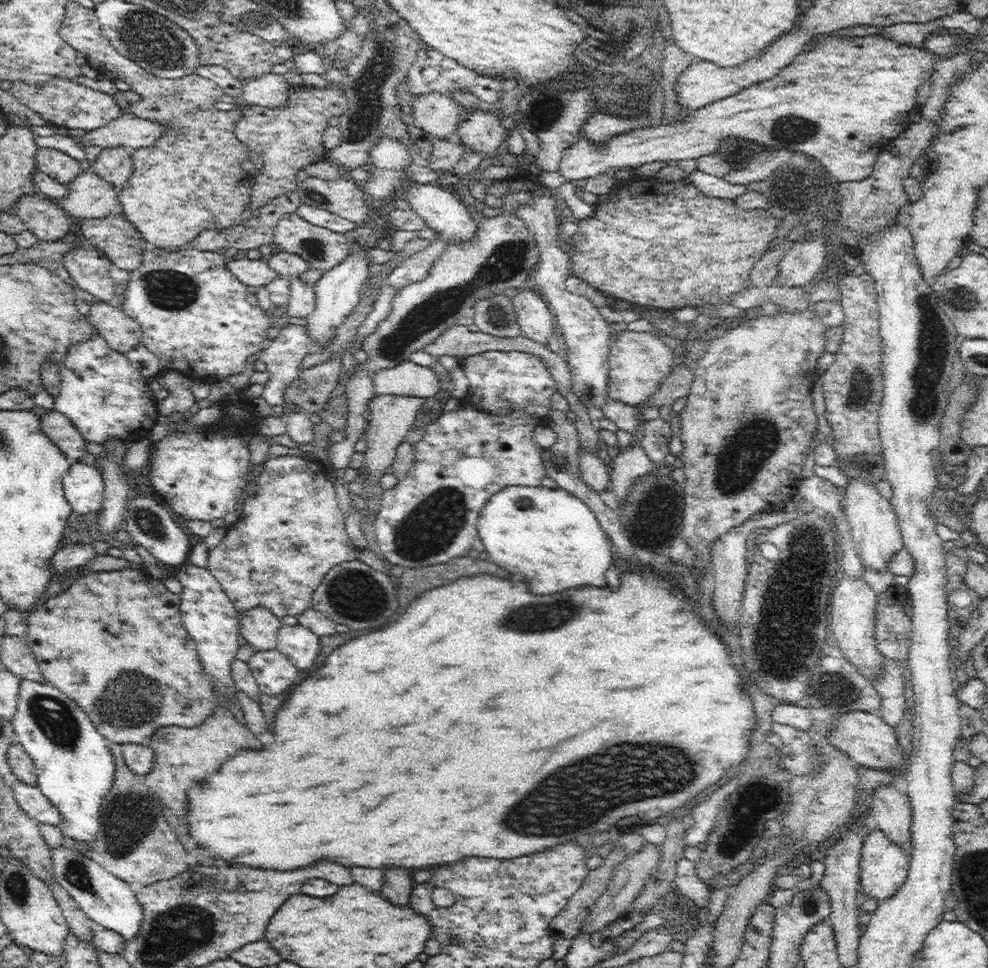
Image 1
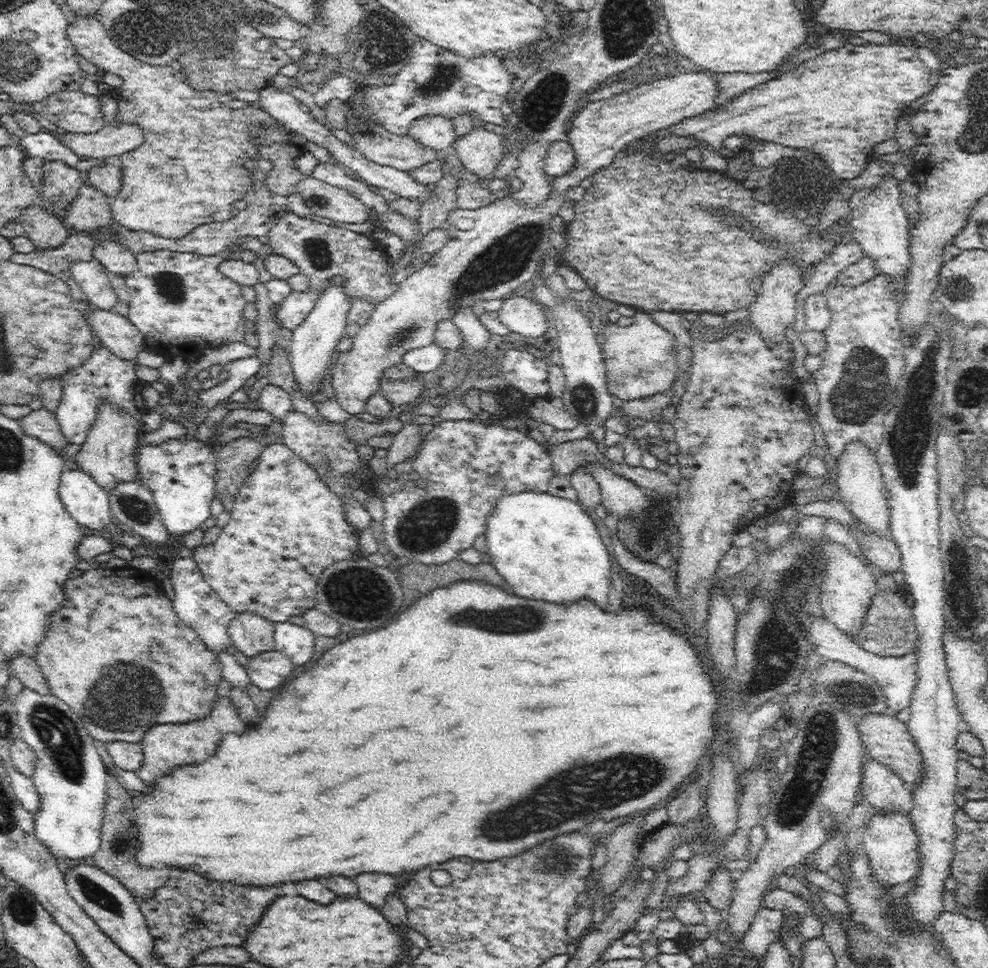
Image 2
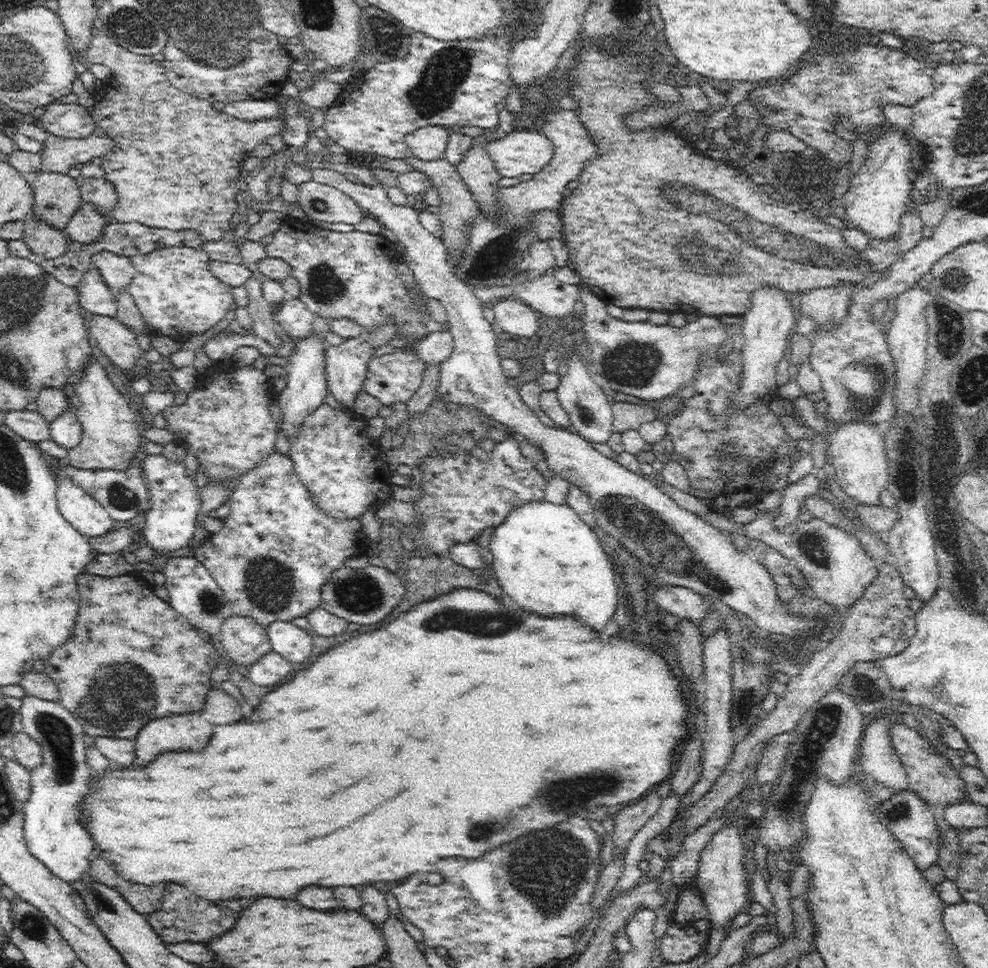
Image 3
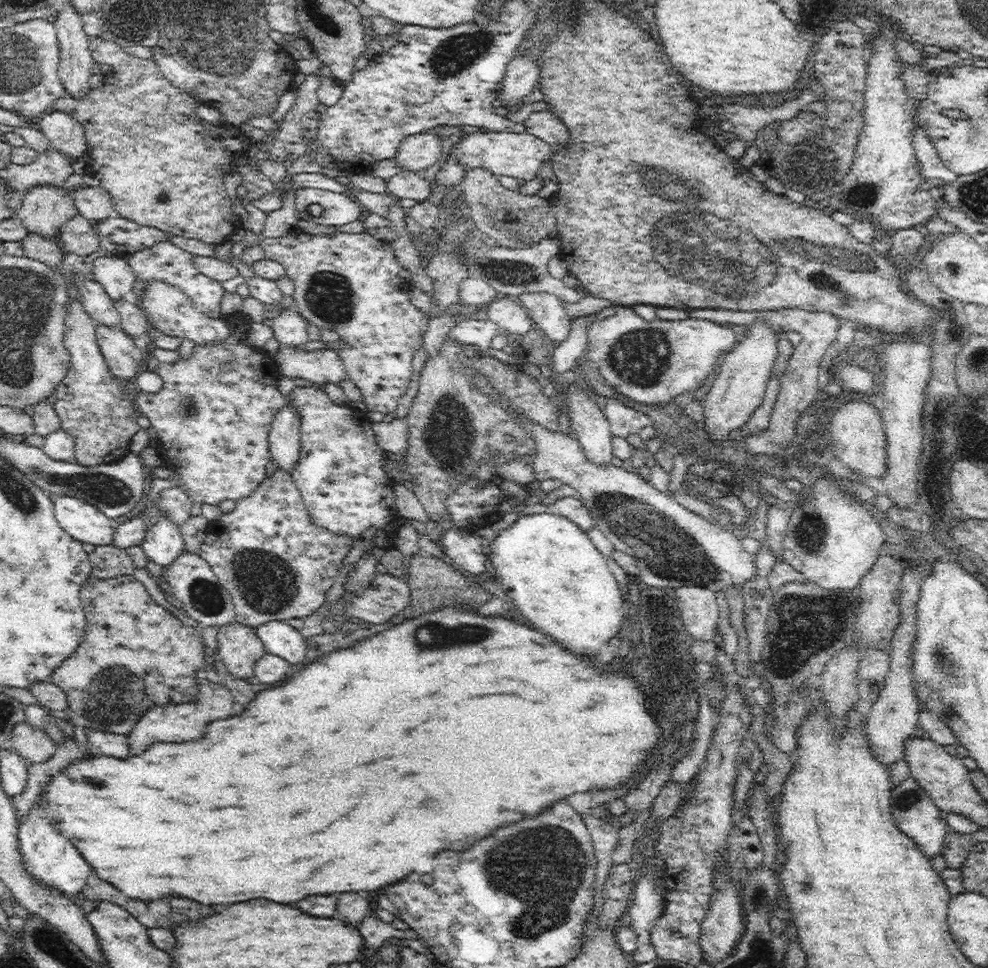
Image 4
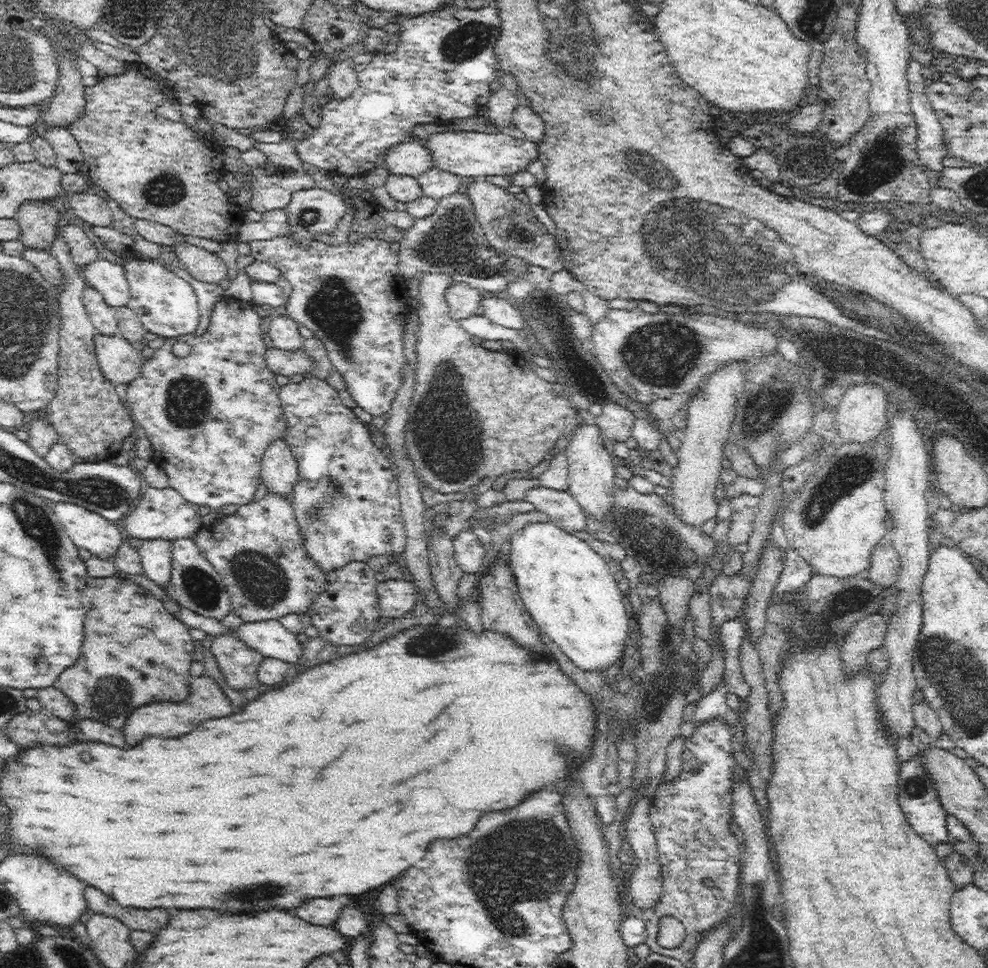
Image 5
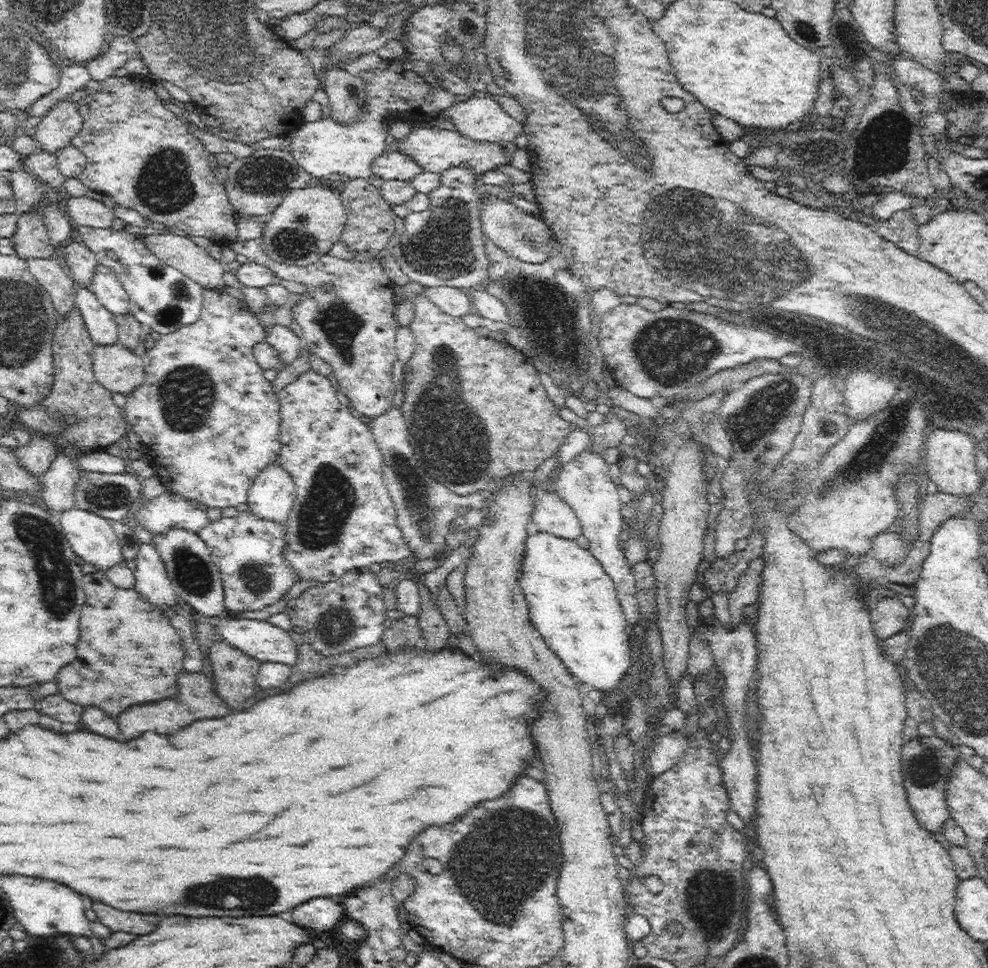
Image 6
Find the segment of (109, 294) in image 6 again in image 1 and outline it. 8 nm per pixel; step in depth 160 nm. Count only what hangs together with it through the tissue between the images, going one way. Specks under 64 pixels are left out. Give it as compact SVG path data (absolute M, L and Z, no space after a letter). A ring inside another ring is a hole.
M120 209L113 212L112 215L101 219L85 219L82 221L81 231L82 239L88 242L93 248L104 252L113 262L113 267L128 272L140 267L143 258L143 250L140 248L140 240L143 237L140 231L124 216Z

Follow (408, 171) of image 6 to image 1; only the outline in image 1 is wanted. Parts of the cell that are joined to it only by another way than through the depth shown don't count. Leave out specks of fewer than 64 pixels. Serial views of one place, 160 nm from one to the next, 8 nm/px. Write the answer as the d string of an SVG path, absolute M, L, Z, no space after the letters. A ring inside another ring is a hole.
M429 92L418 95L410 107L408 119L427 133L449 138L463 121L462 106L452 96Z

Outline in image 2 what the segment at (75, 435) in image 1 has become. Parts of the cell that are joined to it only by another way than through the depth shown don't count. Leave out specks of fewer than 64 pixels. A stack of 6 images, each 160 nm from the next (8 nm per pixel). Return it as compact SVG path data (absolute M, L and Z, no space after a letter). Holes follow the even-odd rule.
M44 407L18 418L18 421L20 421L20 427L24 429L28 436L40 439L60 453L62 448L69 444L68 439L60 431L56 413L46 410Z

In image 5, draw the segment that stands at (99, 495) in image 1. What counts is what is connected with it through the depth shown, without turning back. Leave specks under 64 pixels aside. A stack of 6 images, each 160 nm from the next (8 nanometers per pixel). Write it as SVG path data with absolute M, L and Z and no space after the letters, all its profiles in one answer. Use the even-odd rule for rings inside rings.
M71 502L54 503L52 508L74 544L78 548L86 548L96 557L108 558L116 554L118 547L123 543L122 532L118 530L117 526L95 512Z

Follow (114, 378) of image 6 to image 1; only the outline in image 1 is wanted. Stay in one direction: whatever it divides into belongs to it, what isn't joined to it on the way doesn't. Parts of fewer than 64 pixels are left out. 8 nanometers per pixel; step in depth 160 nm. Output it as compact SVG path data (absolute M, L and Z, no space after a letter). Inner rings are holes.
M96 300L88 318L96 333L102 335L115 351L128 352L141 344L140 324L109 302Z

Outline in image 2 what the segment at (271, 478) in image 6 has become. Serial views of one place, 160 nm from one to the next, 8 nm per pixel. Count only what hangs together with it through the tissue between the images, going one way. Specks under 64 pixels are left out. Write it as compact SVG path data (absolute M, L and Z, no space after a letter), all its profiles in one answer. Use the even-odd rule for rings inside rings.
M334 278L326 286L326 290L315 296L315 306L310 315L302 322L302 325L293 330L293 336L288 343L287 352L292 363L292 371L299 390L308 399L320 391L322 385L326 384L324 378L326 368L330 364L332 353L336 344L346 336L344 330L347 326L348 312L351 308L351 300L346 298L342 291L341 280Z

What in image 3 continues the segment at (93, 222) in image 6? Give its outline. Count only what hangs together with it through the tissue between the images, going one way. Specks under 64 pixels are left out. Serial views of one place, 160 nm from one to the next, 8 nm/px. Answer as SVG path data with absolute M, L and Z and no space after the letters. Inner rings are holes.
M105 176L101 178L81 178L79 180L81 201L96 205L100 214L111 213L117 201L114 183Z

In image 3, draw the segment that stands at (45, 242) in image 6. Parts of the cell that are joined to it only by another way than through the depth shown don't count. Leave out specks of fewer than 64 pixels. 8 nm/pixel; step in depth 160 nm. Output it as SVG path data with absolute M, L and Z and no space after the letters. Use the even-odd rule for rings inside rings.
M38 171L36 179L29 183L32 191L34 191L34 202L30 215L36 216L38 219L48 222L50 226L62 230L82 204L79 180L69 176L68 173Z

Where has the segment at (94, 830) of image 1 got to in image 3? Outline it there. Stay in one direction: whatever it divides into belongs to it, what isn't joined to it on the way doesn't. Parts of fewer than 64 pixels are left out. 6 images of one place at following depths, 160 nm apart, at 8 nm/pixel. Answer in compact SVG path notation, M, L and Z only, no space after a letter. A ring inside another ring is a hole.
M26 695L21 698L21 720L23 731L36 740L44 752L42 765L31 770L31 794L28 802L23 804L23 833L28 851L59 879L67 883L74 881L80 884L87 877L88 866L90 866L88 856L94 852L94 840L90 838L86 826L82 824L84 814L80 810L82 800L91 790L89 783L93 782L94 774L86 761L87 745L84 740L86 735L82 726L60 700L42 700L37 696Z

